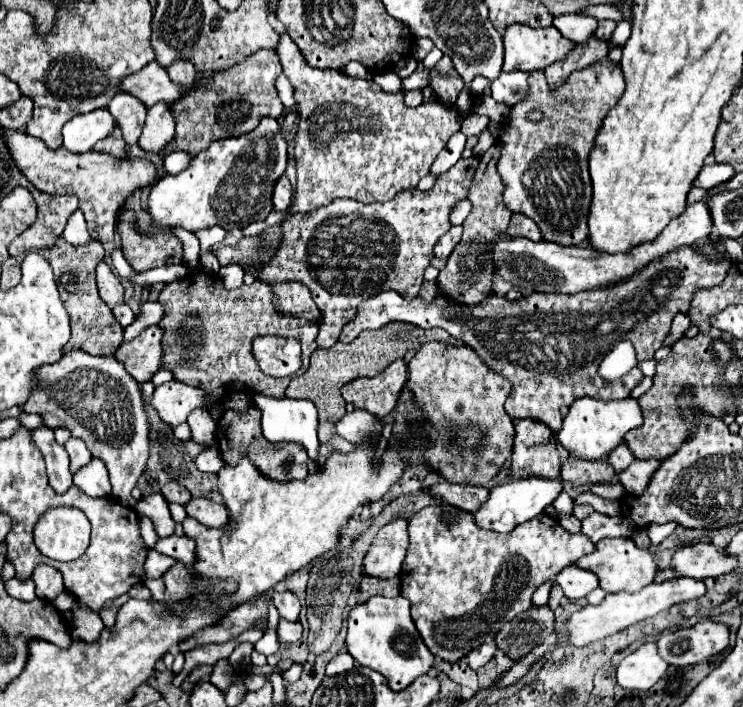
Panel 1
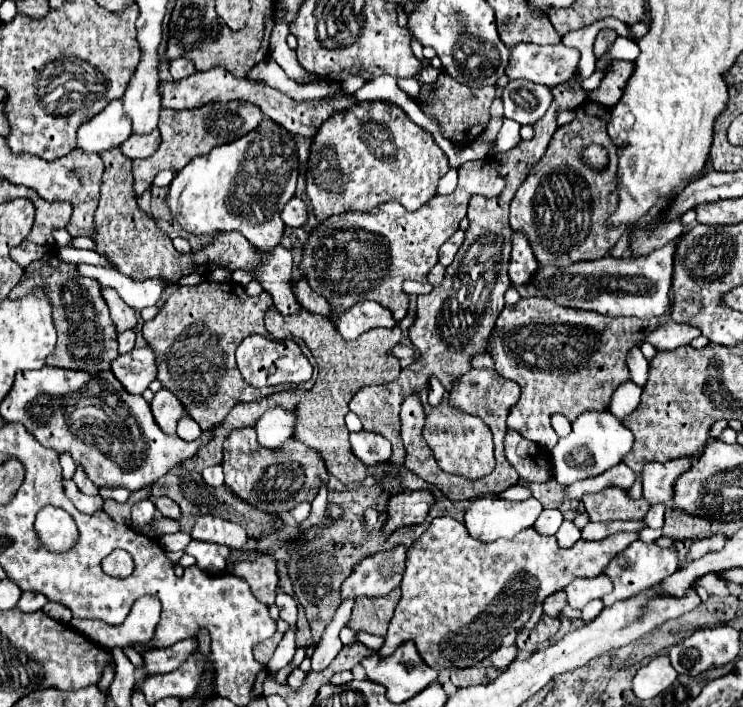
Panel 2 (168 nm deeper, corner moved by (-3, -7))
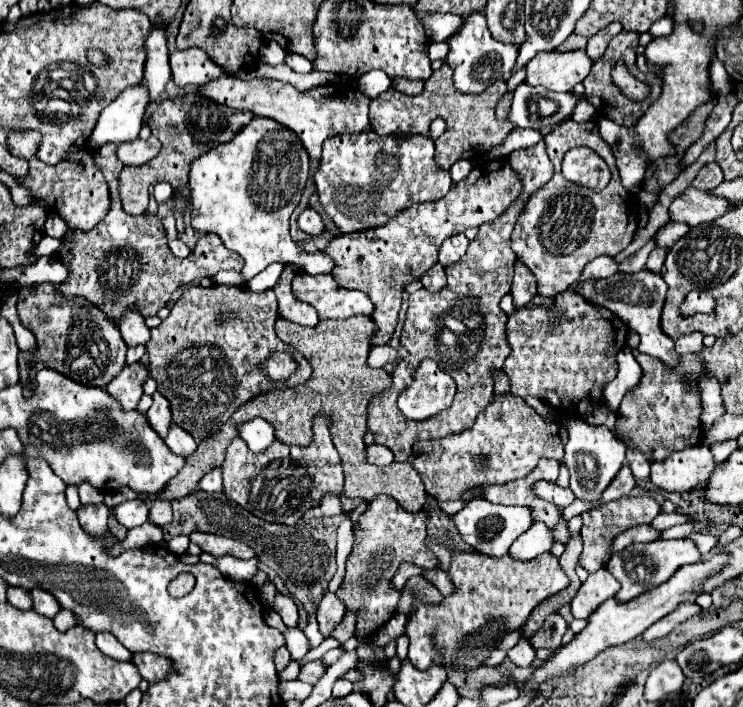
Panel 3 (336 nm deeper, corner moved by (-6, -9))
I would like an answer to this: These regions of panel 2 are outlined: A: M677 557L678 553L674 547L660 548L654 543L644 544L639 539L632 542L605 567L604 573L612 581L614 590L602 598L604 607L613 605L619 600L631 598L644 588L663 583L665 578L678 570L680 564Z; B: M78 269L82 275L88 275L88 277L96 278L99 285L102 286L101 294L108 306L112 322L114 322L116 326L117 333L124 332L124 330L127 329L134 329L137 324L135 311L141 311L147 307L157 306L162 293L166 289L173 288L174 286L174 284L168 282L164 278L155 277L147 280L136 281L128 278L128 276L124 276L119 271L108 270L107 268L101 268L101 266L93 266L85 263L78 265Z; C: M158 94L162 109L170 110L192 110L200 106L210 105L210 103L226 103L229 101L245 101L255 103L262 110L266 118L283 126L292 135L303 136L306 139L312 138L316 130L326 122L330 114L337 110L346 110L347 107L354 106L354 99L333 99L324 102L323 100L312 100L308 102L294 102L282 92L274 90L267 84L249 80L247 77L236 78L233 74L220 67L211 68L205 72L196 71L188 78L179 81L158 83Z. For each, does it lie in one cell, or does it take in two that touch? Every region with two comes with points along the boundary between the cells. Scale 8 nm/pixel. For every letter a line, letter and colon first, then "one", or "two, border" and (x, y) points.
A: one
B: two, border (102, 287), (112, 287), (135, 310)
C: one

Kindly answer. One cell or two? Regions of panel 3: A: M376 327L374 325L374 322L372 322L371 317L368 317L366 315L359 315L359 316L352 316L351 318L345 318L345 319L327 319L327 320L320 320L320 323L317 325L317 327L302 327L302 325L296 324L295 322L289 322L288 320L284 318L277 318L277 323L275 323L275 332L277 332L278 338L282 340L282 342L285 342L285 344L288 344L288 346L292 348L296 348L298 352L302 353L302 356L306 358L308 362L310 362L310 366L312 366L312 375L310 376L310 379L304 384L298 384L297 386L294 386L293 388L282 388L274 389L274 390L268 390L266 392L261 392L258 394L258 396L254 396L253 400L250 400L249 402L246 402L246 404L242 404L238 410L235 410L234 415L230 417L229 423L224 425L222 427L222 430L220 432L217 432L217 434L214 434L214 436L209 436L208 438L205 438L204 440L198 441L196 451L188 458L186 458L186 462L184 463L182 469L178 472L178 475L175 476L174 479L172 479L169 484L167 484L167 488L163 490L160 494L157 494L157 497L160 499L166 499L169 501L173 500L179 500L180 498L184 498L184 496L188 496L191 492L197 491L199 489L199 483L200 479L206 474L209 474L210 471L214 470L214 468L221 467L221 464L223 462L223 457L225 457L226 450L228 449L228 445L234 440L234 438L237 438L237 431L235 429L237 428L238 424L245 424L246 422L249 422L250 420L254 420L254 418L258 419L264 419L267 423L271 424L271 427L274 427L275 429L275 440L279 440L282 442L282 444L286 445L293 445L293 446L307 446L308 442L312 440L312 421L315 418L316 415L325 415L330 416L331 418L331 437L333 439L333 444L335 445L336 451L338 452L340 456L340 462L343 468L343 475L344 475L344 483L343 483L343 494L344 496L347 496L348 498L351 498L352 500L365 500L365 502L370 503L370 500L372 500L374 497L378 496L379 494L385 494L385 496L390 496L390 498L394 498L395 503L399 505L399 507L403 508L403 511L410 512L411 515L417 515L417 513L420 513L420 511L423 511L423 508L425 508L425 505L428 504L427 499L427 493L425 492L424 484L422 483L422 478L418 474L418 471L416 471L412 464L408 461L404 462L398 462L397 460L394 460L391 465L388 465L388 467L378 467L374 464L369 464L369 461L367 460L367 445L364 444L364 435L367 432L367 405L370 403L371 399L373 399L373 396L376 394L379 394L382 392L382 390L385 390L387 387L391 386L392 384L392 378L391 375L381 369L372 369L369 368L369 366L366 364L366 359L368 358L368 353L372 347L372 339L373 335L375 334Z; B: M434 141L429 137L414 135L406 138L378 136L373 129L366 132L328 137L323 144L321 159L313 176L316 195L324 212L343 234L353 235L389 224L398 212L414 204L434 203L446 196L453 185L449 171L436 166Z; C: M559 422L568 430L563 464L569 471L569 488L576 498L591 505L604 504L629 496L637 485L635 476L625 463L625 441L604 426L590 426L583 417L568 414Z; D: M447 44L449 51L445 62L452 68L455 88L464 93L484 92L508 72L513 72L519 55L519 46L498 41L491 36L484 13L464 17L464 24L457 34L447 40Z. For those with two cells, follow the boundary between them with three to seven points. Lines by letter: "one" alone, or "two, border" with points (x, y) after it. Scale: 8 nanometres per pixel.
A: one
B: one
C: two, border (625, 463), (602, 492), (599, 503)
D: one

